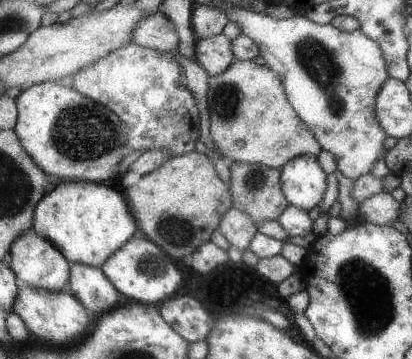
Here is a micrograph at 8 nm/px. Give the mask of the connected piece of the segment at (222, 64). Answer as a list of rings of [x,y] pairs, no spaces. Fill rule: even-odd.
[[[224,34],[201,38],[197,42],[197,59],[210,76],[227,71],[236,60],[234,42]]]

